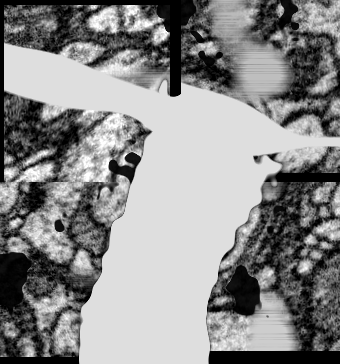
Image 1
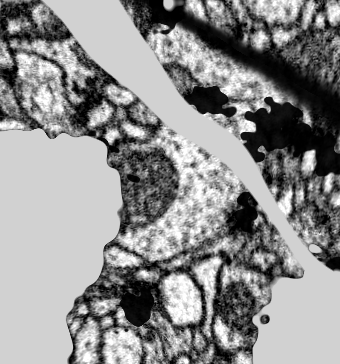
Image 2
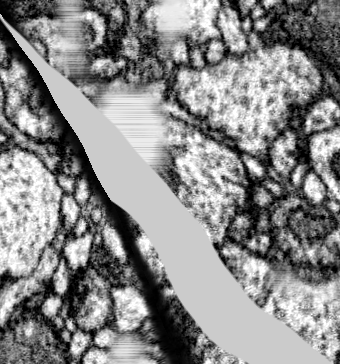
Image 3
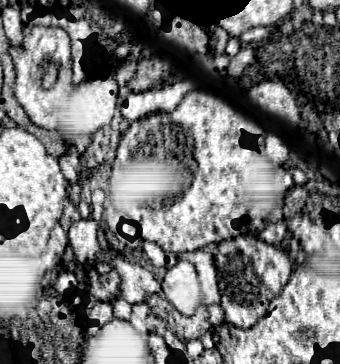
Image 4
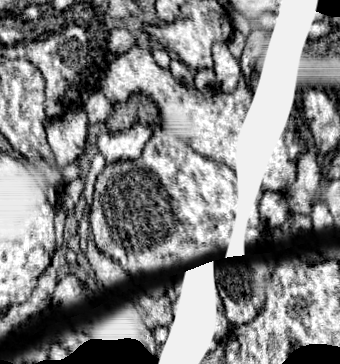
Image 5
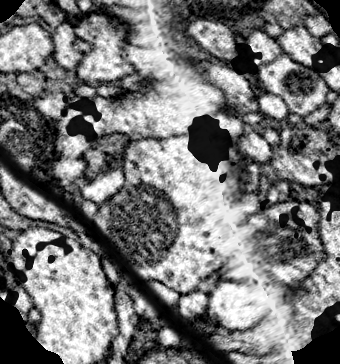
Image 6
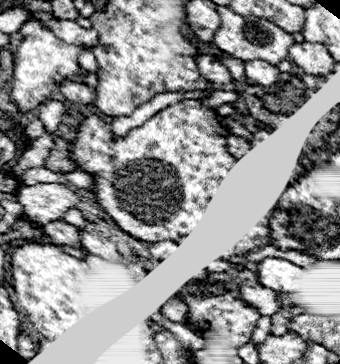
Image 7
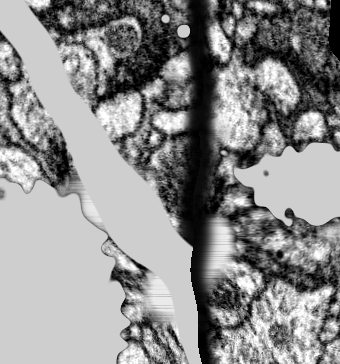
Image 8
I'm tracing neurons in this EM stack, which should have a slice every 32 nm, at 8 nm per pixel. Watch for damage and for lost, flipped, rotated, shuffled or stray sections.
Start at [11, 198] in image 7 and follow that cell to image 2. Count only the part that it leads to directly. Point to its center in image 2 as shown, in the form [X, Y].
[39, 83]

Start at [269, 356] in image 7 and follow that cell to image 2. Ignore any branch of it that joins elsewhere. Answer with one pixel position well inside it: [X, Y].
[124, 351]

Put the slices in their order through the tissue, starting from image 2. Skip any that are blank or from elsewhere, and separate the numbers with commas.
2, 1, 6, 5, 8, 4, 3, 7

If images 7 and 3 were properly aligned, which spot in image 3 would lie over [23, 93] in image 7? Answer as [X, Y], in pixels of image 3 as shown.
[151, 13]

